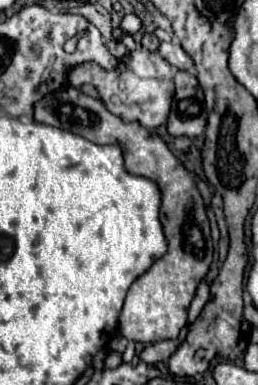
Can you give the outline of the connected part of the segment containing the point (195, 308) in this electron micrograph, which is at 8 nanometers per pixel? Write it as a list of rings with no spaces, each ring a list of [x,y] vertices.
[[[204,278],[199,284],[194,300],[192,301],[188,311],[188,324],[192,324],[200,315],[202,308],[209,300],[210,292],[209,285]]]

